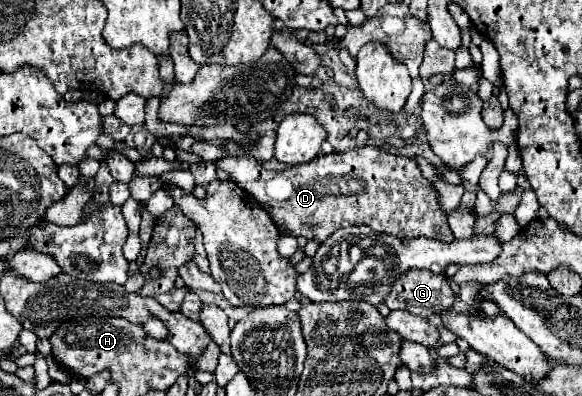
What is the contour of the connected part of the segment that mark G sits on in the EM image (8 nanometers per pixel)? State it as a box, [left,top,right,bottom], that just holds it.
[385,270,455,318]

